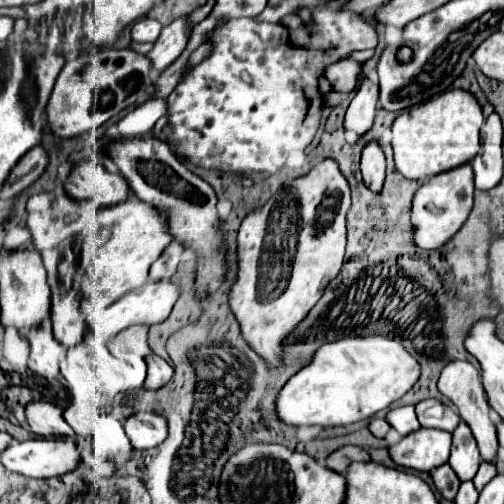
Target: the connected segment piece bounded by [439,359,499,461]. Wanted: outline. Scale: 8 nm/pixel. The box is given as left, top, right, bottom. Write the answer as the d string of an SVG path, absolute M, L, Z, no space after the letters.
M449 361L439 377L439 391L451 399L451 403L457 407L461 419L469 425L469 429L473 431L473 437L479 445L481 451L481 459L483 461L493 461L495 459L495 451L497 451L497 433L495 433L495 425L489 419L489 403L481 385L481 373L477 367L473 367L469 361Z

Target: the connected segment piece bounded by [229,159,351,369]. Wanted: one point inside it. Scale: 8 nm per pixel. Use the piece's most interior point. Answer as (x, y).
(300, 232)

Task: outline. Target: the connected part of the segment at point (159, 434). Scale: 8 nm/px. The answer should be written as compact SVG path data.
M137 411L125 419L123 429L135 449L151 449L165 441L167 421L153 411Z

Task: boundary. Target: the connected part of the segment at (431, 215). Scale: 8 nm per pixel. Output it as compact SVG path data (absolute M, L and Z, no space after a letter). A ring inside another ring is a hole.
M469 165L453 169L453 173L439 173L437 177L429 177L413 197L411 225L415 245L421 249L441 249L447 245L449 239L463 227L473 209L473 191L473 169L469 169Z

